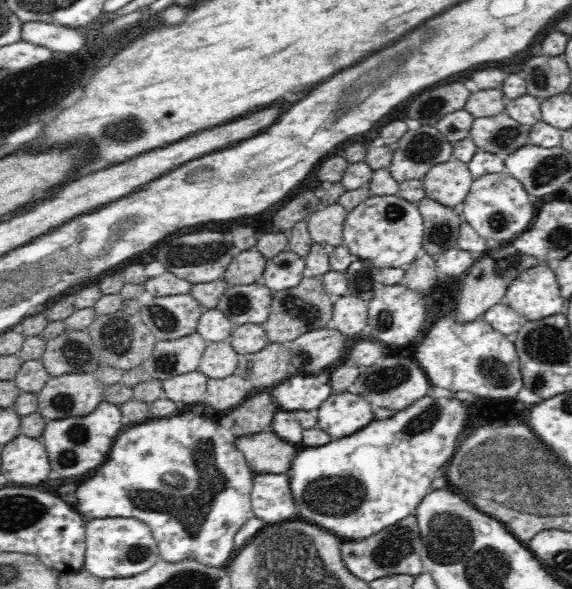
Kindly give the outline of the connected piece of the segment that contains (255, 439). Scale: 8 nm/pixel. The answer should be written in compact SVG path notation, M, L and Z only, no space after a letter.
M269 432L256 433L239 437L234 441L236 449L244 455L248 467L256 474L283 473L296 453L301 451L299 445L292 445L279 435Z

